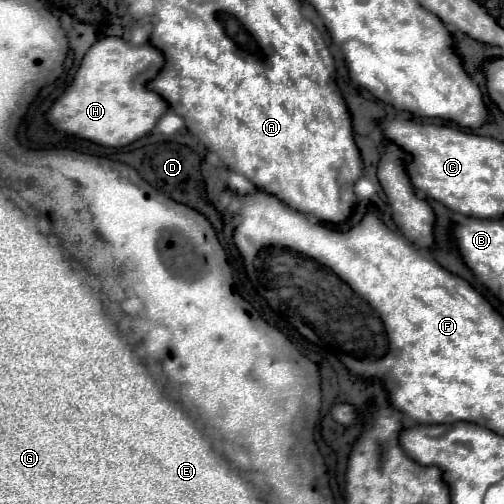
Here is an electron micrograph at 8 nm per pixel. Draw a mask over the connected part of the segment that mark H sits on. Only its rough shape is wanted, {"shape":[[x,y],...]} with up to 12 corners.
{"shape":[[101,38],[45,112],[51,130],[127,146],[169,108],[163,54]]}

